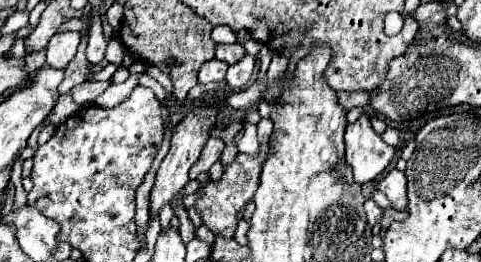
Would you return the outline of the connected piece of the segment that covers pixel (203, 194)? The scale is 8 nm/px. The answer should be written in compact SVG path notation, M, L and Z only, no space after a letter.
M262 142L256 158L252 158L250 154L238 154L236 160L224 168L224 174L222 174L222 178L220 178L218 182L206 184L206 186L200 190L200 196L196 198L194 208L198 210L202 222L204 222L214 234L220 234L220 236L224 236L224 238L234 238L234 232L236 232L236 226L238 226L238 212L240 212L242 206L254 196L254 192L256 192L256 188L258 188L260 172L262 172L262 166L264 166L266 158L268 158L268 150L270 150L268 142Z

